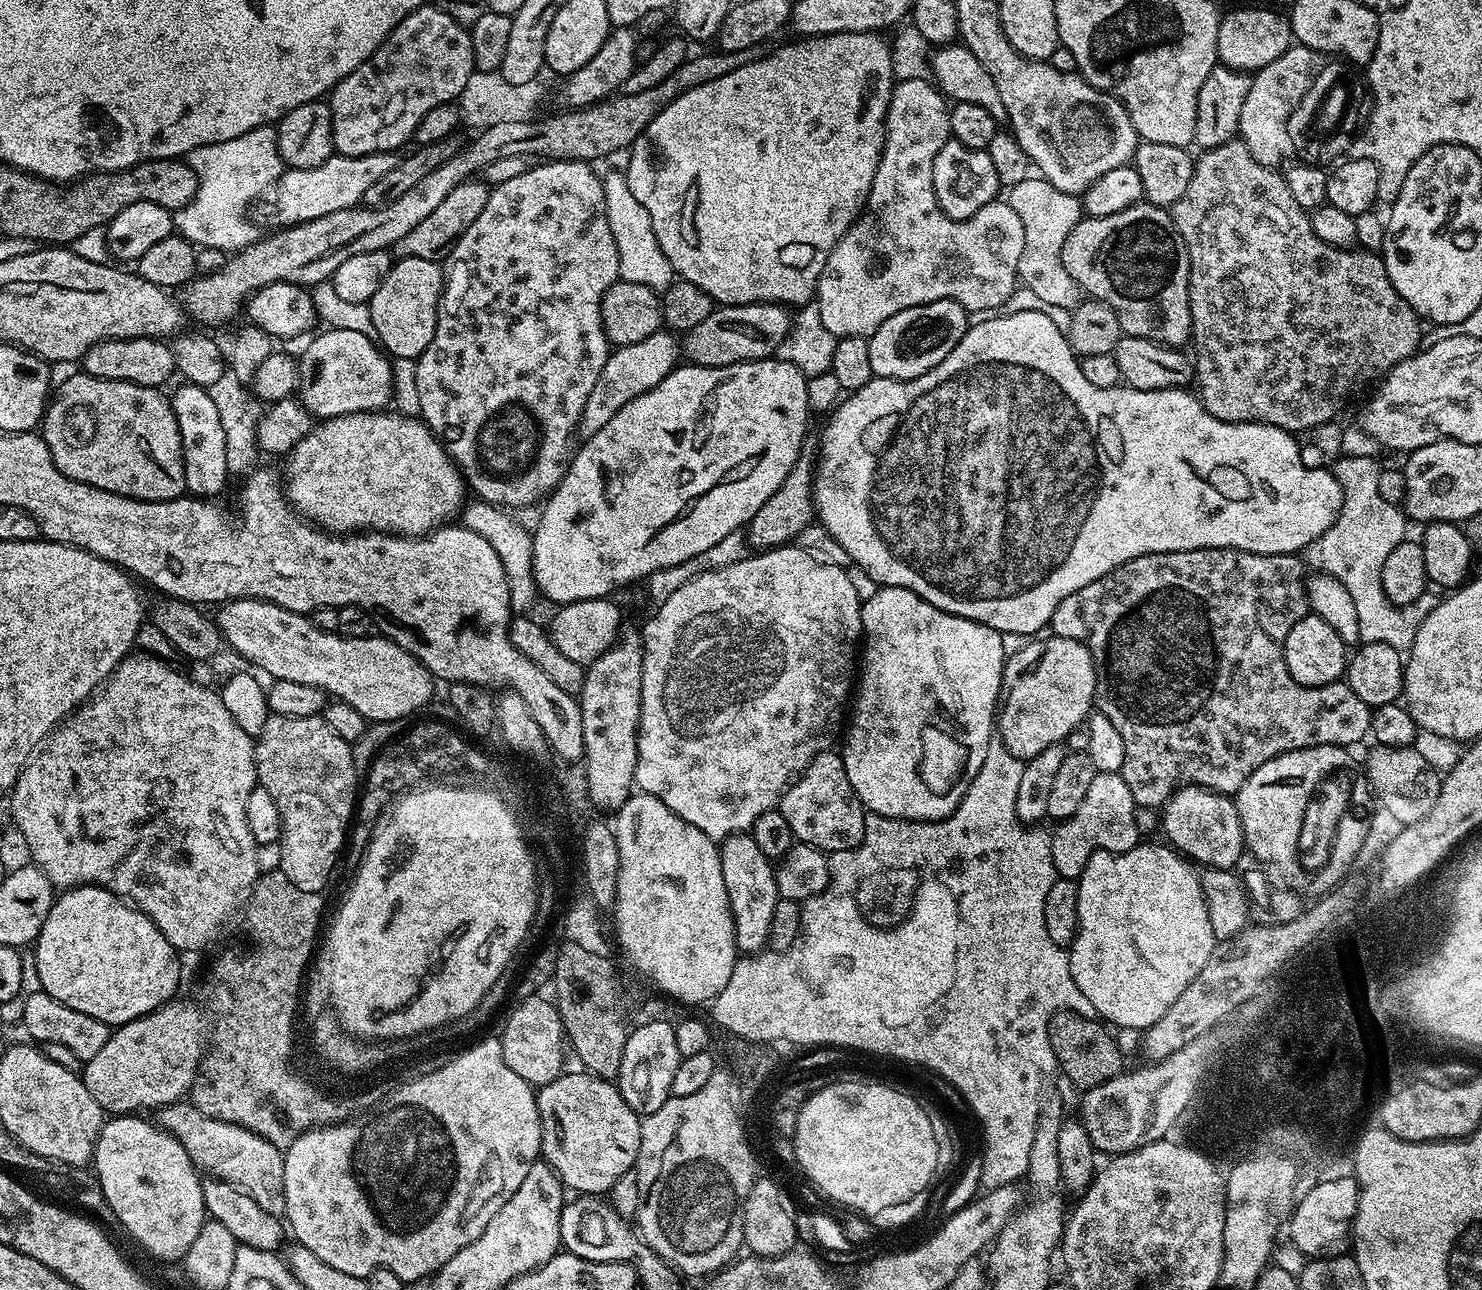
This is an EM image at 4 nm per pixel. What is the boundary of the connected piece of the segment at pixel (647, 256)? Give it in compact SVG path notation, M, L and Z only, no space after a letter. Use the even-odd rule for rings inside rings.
M623 171L603 173L602 179L606 198L606 218L610 222L610 234L614 234L614 242L618 246L620 279L650 286L661 294L667 292L669 286L674 283L674 273L670 266L670 258L666 258L666 254L662 254L658 246L650 214L646 214L646 206L642 206L642 202L638 202L638 198L630 194L630 186Z

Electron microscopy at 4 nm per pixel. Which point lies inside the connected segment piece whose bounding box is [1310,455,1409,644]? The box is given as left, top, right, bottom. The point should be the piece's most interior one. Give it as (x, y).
(1354, 550)

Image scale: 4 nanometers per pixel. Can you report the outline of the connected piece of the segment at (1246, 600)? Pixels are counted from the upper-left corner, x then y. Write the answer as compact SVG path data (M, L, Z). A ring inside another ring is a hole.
M1199 548L1198 550L1186 550L1185 552L1155 552L1154 554L1139 556L1122 566L1118 566L1114 570L1110 570L1102 578L1090 582L1090 586L1082 586L1082 590L1074 590L1074 594L1070 594L1070 598L1062 598L1062 602L1058 602L1058 610L1054 610L1054 614L1052 615L1051 631L1062 638L1070 638L1071 640L1082 642L1090 650L1092 661L1096 663L1096 699L1094 704L1102 715L1110 718L1110 722L1114 722L1114 727L1117 728L1118 734L1122 734L1122 746L1126 746L1126 758L1122 762L1119 774L1126 782L1126 786L1130 786L1130 794L1134 798L1137 809L1159 809L1178 789L1184 788L1187 784L1196 784L1199 788L1209 788L1212 792L1235 794L1242 786L1242 782L1246 782L1246 778L1250 778L1250 774L1254 774L1254 770L1258 770L1258 766L1262 766L1282 754L1293 752L1299 748L1312 748L1316 744L1327 744L1330 740L1349 740L1352 745L1352 736L1358 736L1364 740L1365 738L1362 737L1360 732L1366 736L1369 735L1369 732L1364 728L1316 728L1316 716L1308 716L1308 696L1296 696L1296 688L1300 684L1294 682L1294 678L1288 680L1288 676L1284 676L1284 667L1286 664L1280 664L1280 640L1286 642L1286 634L1290 634L1292 627L1301 618L1309 615L1310 612L1308 607L1306 571L1304 572L1304 564L1299 560L1300 558L1296 554L1289 554L1287 556L1263 556L1262 554L1254 554L1253 552L1243 552L1237 548Z

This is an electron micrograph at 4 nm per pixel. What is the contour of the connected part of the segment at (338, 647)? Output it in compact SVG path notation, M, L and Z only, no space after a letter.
M229 600L219 612L218 627L227 647L254 666L262 666L275 680L303 682L345 700L369 722L403 721L433 699L432 673L383 634L350 638L337 631L326 632L305 613L291 612L271 600Z

